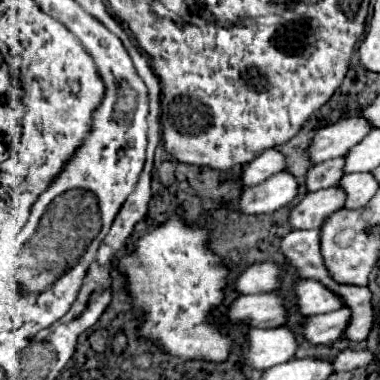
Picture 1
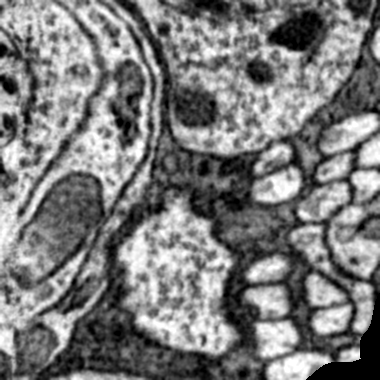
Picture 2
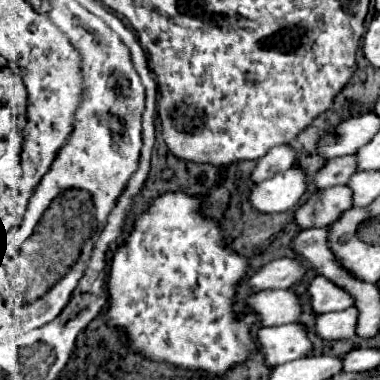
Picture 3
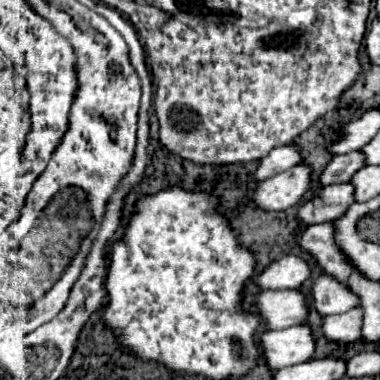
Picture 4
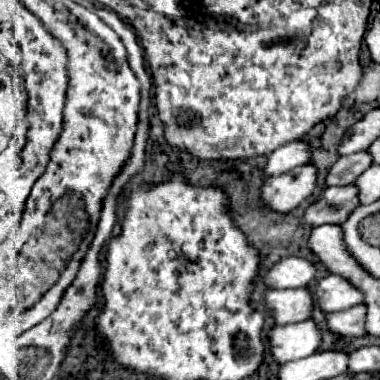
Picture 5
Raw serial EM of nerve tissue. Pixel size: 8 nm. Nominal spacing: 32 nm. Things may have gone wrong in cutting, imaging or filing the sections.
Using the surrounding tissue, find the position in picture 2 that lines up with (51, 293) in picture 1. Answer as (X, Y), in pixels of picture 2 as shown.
(51, 279)

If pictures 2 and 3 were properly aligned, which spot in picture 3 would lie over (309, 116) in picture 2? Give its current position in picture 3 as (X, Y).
(303, 122)

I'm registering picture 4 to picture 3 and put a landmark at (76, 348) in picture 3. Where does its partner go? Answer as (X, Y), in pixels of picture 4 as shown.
(80, 345)

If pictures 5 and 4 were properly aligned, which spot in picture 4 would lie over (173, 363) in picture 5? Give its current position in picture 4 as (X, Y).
(171, 359)

